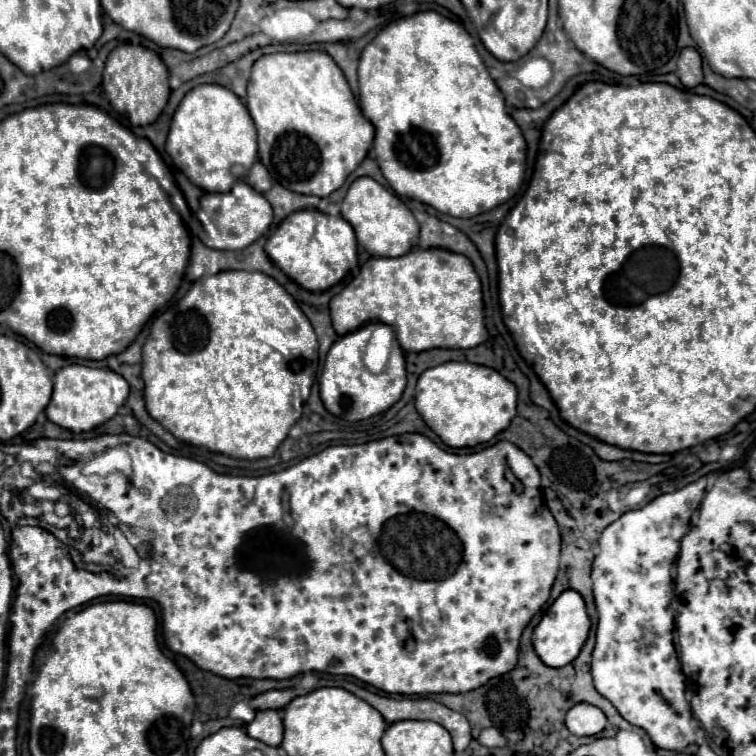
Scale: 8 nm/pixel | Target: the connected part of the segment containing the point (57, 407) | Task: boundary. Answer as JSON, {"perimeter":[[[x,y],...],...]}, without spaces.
{"perimeter":[[[72,363],[54,373],[54,391],[46,407],[46,417],[72,433],[82,433],[112,419],[118,413],[120,405],[126,401],[126,397],[128,383],[122,375],[114,373],[112,369],[94,369]]]}

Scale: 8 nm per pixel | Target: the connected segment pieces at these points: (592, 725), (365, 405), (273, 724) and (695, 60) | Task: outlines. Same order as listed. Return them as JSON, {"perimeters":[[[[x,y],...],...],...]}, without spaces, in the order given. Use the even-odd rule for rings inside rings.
{"perimeters":[[[[576,703],[566,713],[566,727],[572,735],[596,735],[606,727],[606,715],[590,705],[590,703]]],[[[368,323],[344,337],[340,337],[328,351],[324,371],[320,375],[320,399],[324,407],[346,421],[360,421],[366,417],[372,417],[376,413],[386,411],[390,405],[394,405],[407,383],[406,360],[404,351],[400,347],[395,335],[390,347],[390,359],[382,373],[372,373],[364,365],[364,351],[366,345],[374,333],[374,329],[384,323]]],[[[258,711],[254,721],[246,725],[246,733],[266,745],[278,747],[282,743],[282,719],[278,715],[278,711]]],[[[692,47],[682,49],[676,75],[686,89],[694,89],[696,85],[702,83],[702,79],[704,79],[702,77],[702,57],[696,49],[692,49]]]]}

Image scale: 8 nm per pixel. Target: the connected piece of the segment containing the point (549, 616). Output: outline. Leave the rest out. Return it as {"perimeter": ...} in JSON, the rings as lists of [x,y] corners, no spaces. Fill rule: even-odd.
{"perimeter":[[[568,589],[550,605],[550,609],[544,613],[542,621],[538,623],[538,627],[534,631],[534,635],[536,635],[534,649],[536,649],[538,657],[548,667],[564,667],[564,665],[572,663],[578,657],[580,649],[584,647],[584,643],[588,639],[590,627],[592,627],[592,621],[586,613],[586,605],[584,605],[582,595]]]}

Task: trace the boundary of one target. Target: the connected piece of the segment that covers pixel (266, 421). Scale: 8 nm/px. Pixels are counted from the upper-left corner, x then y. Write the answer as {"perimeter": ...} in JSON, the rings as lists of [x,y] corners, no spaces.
{"perimeter":[[[220,271],[210,277],[200,277],[192,283],[190,291],[176,303],[176,307],[160,313],[152,325],[150,335],[142,347],[141,377],[144,381],[144,399],[146,411],[150,417],[154,417],[166,431],[170,431],[176,439],[206,447],[216,453],[224,453],[238,459],[260,459],[270,457],[276,447],[286,439],[290,427],[302,416],[303,405],[308,399],[311,387],[314,383],[314,373],[318,371],[318,339],[316,333],[308,321],[308,317],[302,313],[302,309],[296,305],[296,301],[288,295],[288,291],[276,283],[266,273],[250,273],[250,271]]]}

